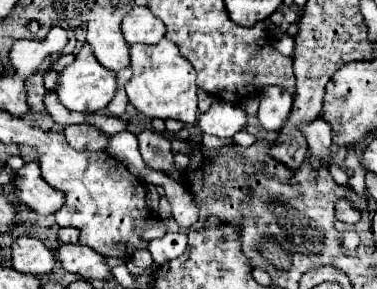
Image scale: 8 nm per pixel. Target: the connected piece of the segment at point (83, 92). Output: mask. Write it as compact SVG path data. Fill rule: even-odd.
M83 44L83 48L79 50L79 54L75 56L75 62L69 64L67 68L63 68L59 72L59 78L57 78L57 86L55 86L55 94L59 98L59 102L71 110L71 112L99 112L103 110L111 98L115 96L115 90L117 90L117 84L115 84L115 72L103 68L101 64L97 64L89 44Z

